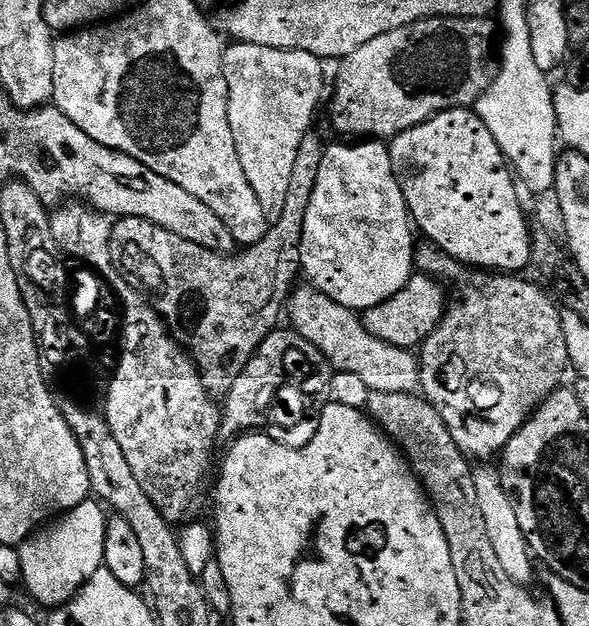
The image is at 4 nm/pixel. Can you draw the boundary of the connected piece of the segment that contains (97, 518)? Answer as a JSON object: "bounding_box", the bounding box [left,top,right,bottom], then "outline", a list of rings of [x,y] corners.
{"bounding_box":[20,497,109,609],"outline":[[[90,497],[75,509],[46,522],[20,544],[23,587],[35,602],[42,603],[46,609],[61,606],[76,597],[92,574],[103,567],[109,524],[104,510],[96,498]]]}

